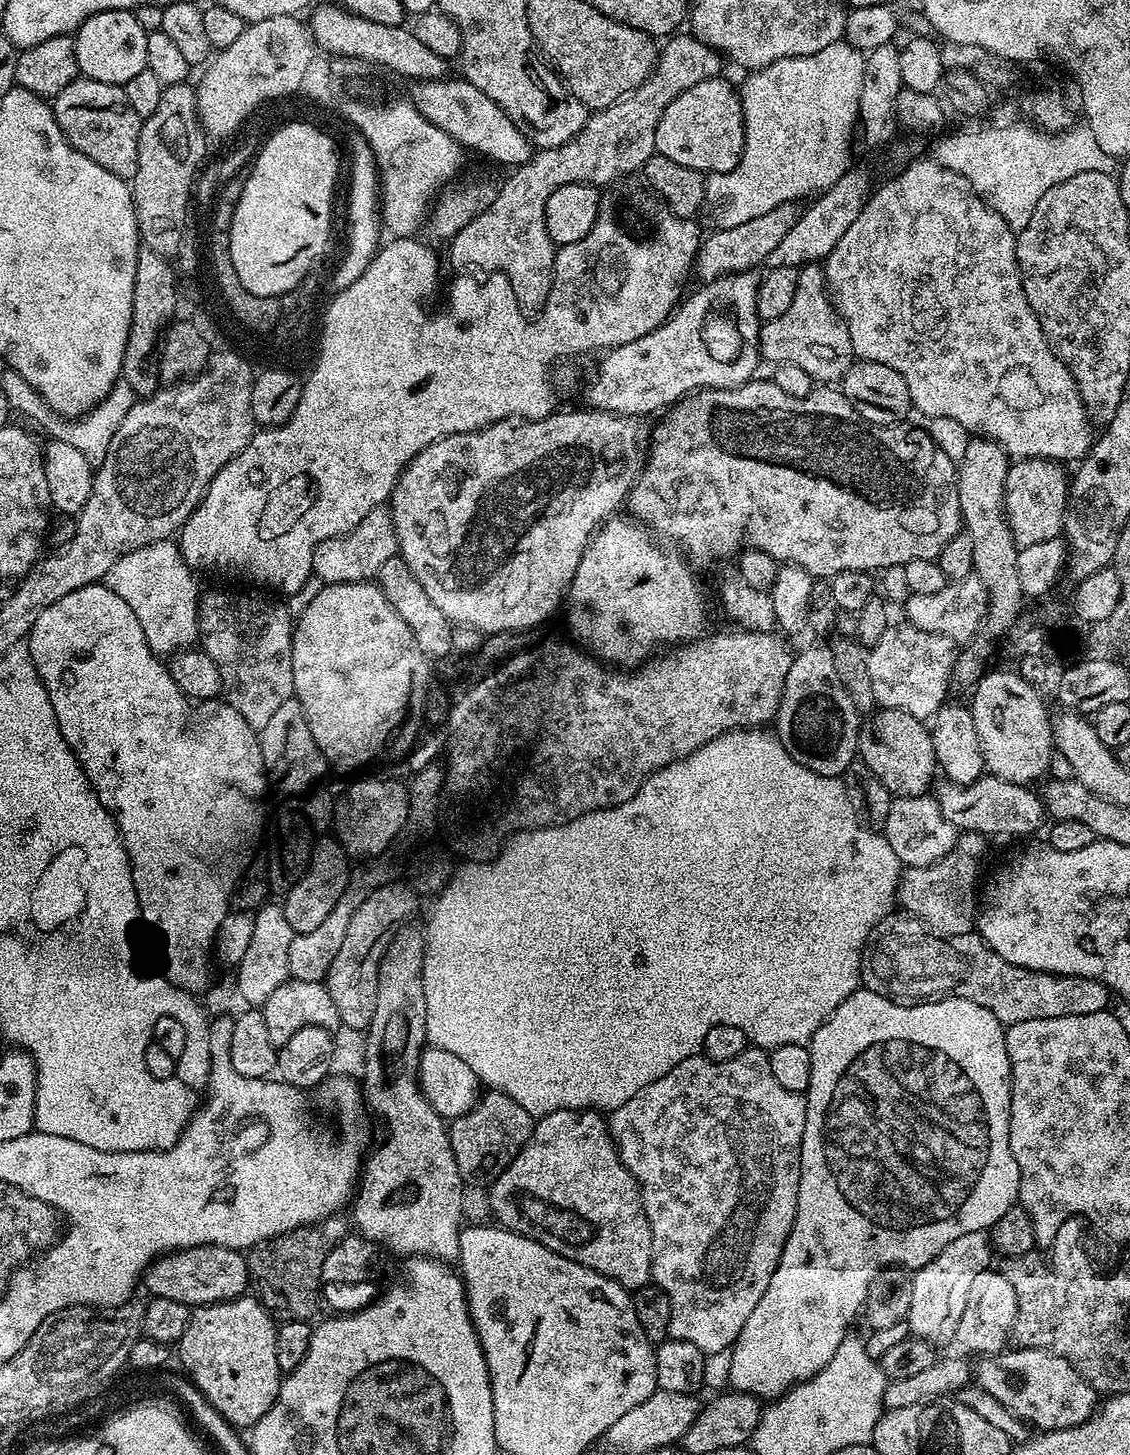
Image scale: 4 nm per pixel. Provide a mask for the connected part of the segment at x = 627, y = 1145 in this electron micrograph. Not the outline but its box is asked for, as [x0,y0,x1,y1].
[607,1046,807,1354]

